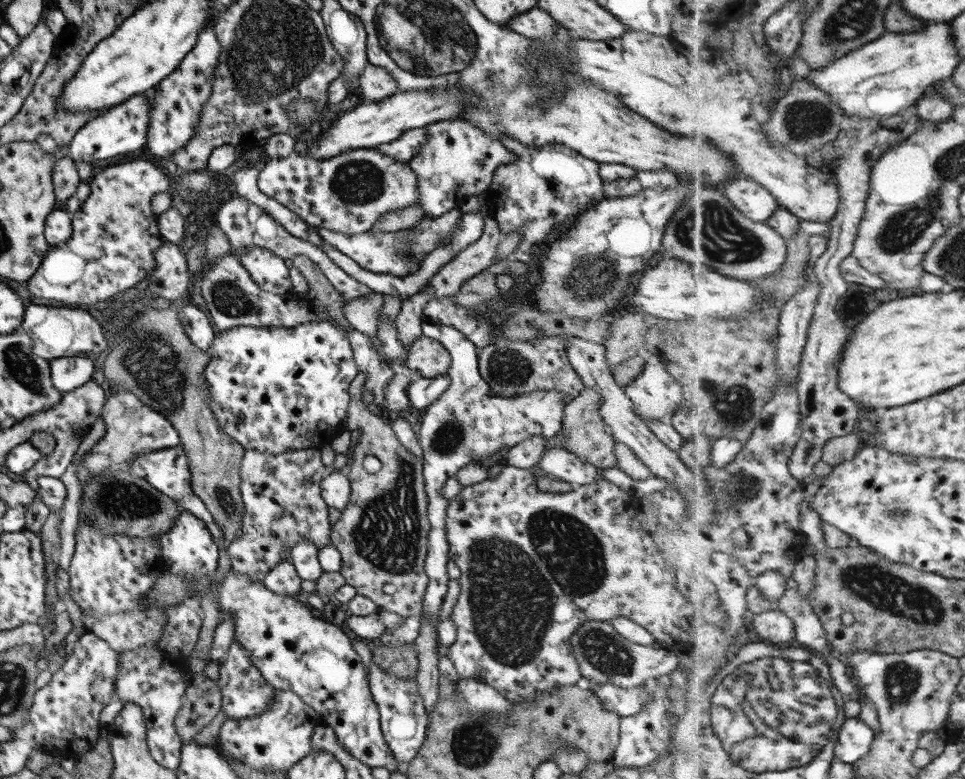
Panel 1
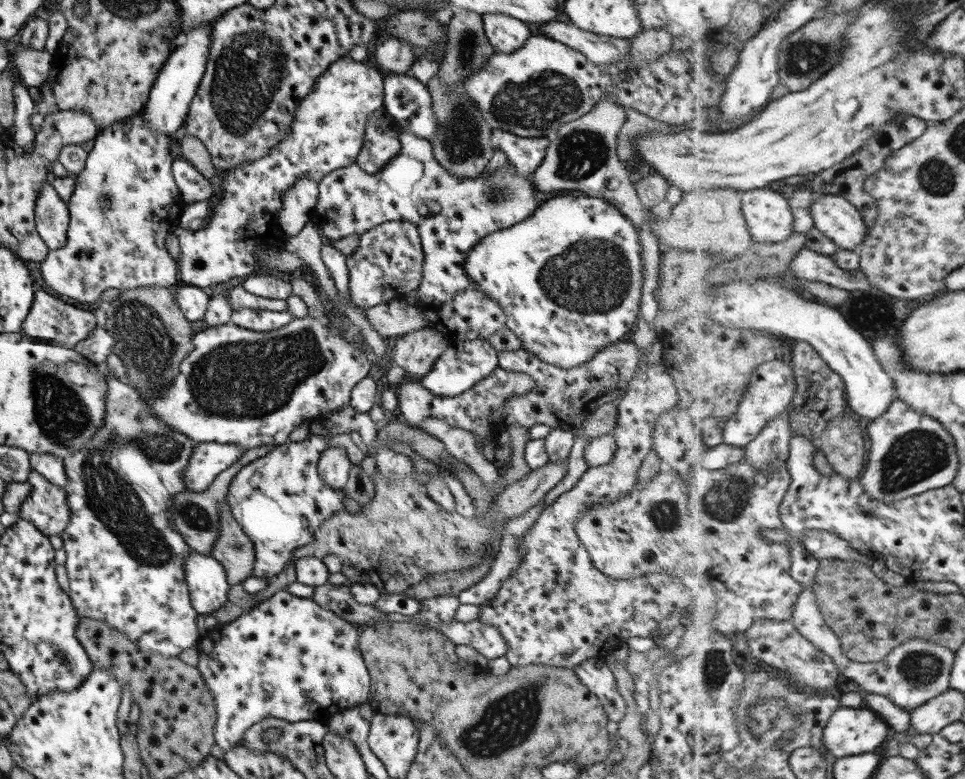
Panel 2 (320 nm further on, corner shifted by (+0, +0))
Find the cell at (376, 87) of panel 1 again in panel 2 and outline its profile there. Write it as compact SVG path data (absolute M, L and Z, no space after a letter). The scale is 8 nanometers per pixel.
M389 37L375 49L375 66L382 76L408 73L414 61L414 48L395 37Z

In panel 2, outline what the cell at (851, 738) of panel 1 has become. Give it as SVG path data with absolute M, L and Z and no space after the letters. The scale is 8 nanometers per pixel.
M864 706L837 710L823 731L824 746L837 759L878 752L887 742L889 726Z

